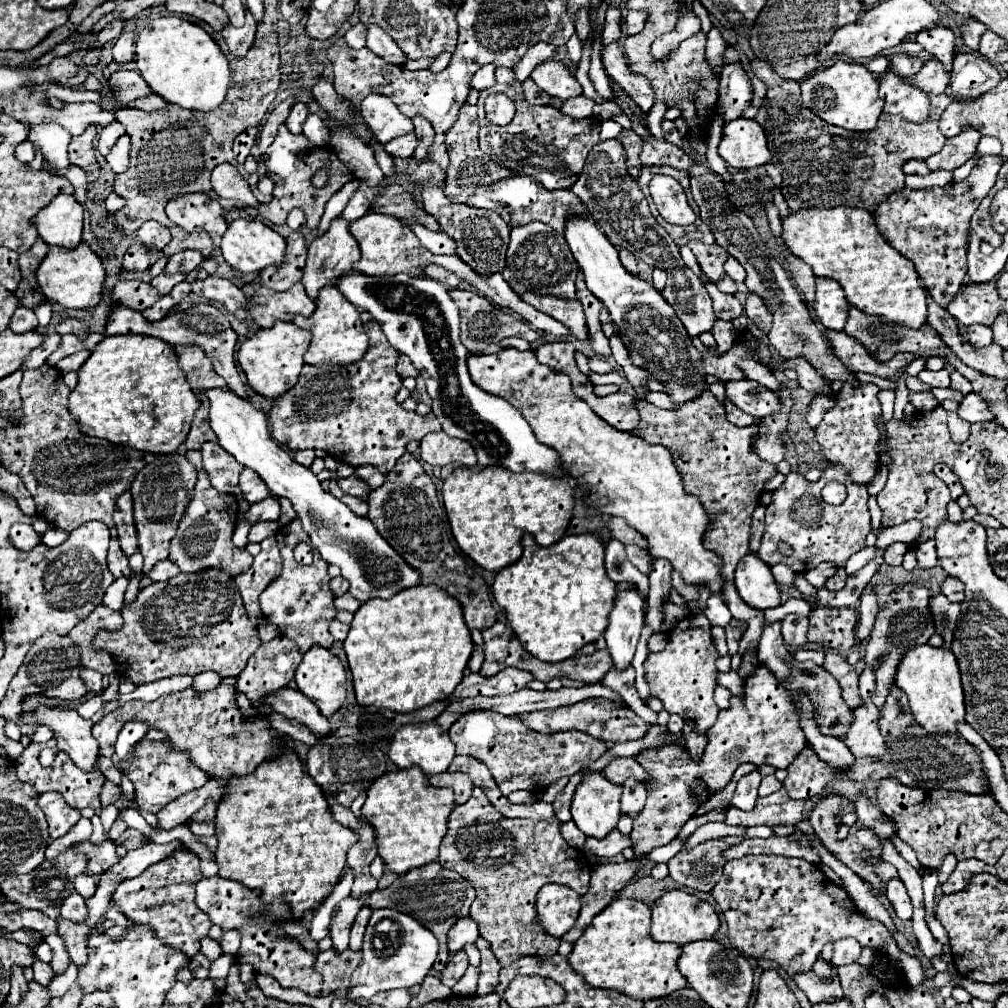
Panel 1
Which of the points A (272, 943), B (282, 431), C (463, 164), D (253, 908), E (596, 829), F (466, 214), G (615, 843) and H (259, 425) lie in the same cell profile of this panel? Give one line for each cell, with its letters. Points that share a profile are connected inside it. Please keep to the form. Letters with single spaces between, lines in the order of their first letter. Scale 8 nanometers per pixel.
A D
B
C
E
F
G
H

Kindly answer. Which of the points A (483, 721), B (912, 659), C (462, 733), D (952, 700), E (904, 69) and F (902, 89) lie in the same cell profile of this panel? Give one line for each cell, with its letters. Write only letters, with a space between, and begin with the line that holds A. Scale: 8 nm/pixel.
A C
B D
E
F

